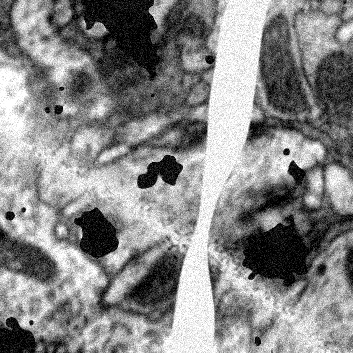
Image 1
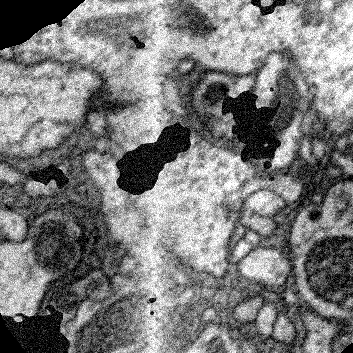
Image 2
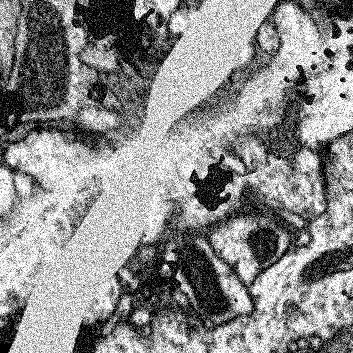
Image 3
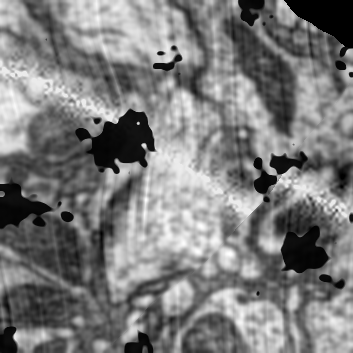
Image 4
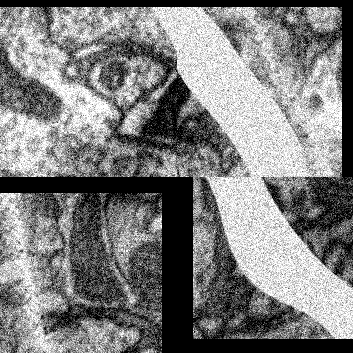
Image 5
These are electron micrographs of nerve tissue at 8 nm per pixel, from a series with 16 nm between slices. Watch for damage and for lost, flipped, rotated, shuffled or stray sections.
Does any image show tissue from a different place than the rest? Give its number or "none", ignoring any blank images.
none

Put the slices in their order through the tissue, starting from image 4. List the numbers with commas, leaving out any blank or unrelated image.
4, 2, 5, 1, 3

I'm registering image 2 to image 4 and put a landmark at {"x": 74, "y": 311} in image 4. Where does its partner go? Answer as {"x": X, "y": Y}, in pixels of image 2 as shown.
{"x": 199, "y": 311}

